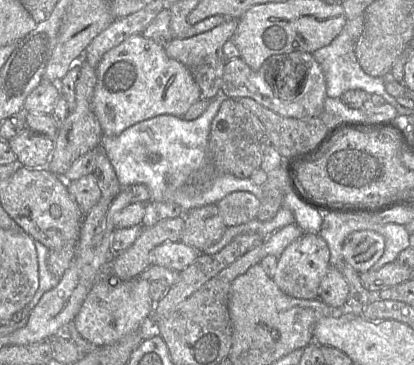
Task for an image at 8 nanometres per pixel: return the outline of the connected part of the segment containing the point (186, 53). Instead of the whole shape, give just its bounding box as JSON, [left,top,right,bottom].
[165,18,238,100]

